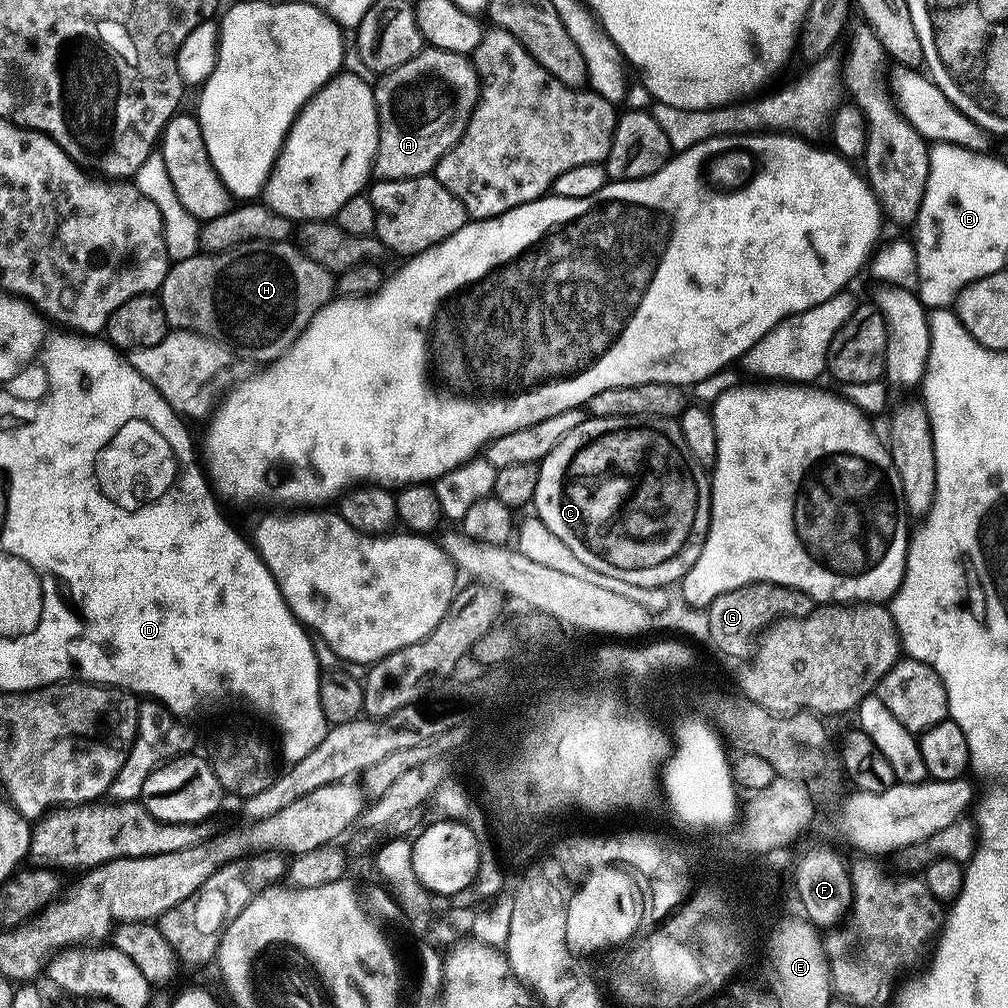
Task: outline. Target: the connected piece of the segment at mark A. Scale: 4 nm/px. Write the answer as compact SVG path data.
M425 47L402 66L383 73L375 81L376 113L380 115L378 146L372 160L371 175L376 180L408 180L411 176L426 176L437 162L460 140L461 121L467 122L476 104L478 73L467 55L447 52L441 48Z

